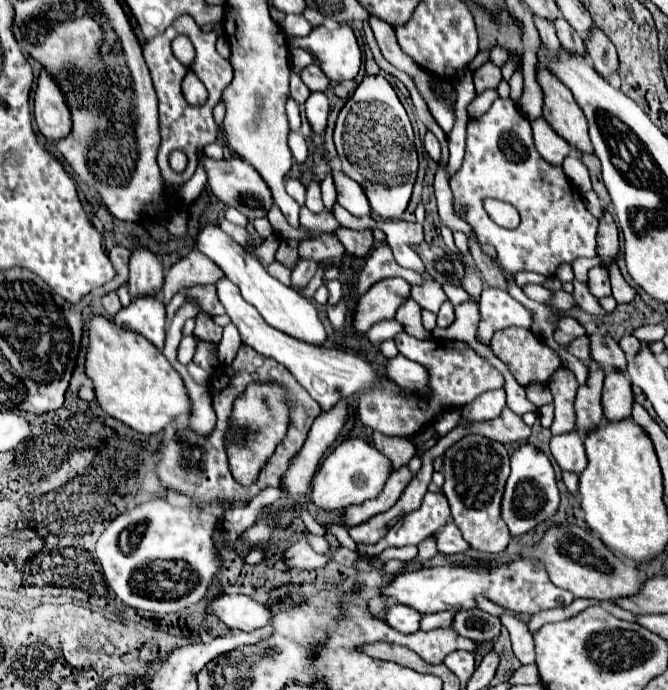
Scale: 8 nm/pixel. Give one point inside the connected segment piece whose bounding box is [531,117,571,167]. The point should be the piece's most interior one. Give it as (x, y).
(551, 147)

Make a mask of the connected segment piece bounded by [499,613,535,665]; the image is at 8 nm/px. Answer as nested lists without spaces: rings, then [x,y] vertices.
[[[505,613],[505,615],[499,615],[501,623],[507,627],[507,631],[511,633],[511,643],[513,643],[513,653],[515,657],[521,661],[521,665],[527,665],[527,663],[535,663],[535,651],[533,651],[533,637],[527,629],[527,625]]]

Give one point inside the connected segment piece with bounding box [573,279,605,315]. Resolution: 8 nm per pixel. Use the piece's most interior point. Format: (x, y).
(585, 300)

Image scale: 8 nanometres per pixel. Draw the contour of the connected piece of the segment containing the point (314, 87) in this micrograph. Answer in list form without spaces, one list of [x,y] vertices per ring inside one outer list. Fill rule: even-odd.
[[[311,63],[309,67],[305,67],[305,69],[301,71],[301,79],[303,79],[303,83],[305,83],[311,91],[325,91],[325,89],[329,87],[327,77],[323,77],[323,71],[321,71],[319,65],[315,65],[315,63]]]

